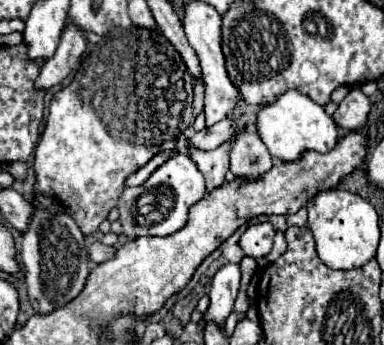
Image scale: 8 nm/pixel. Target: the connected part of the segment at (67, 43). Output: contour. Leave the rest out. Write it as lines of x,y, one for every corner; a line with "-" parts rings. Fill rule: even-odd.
75,25
67,27
61,35
55,55
49,61
45,61
39,77
35,79
37,91
47,91
53,85
59,85
67,77
67,73
71,73
71,69
79,63
81,55
85,53
85,47
87,41
83,37
83,31

